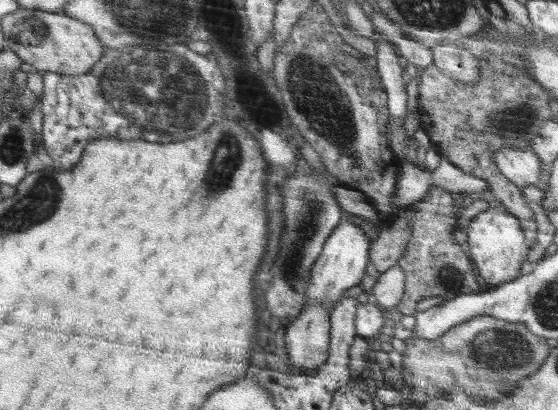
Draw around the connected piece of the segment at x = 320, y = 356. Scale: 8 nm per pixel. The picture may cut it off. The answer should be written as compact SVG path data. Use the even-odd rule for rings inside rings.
M306 302L298 319L286 326L285 342L294 371L314 375L328 359L331 311L320 302Z

